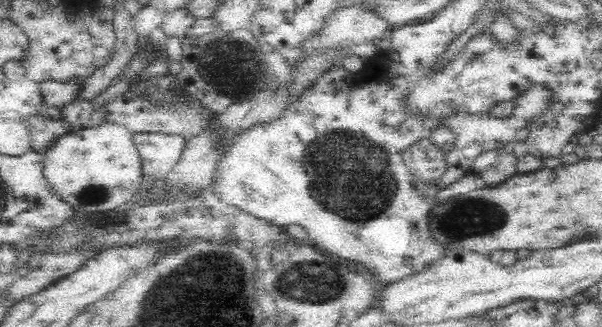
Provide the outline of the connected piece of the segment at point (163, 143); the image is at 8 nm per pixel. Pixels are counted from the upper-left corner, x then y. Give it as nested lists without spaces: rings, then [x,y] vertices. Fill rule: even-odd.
[[[133,132],[130,136],[147,180],[164,178],[185,148],[184,140],[176,134]]]

